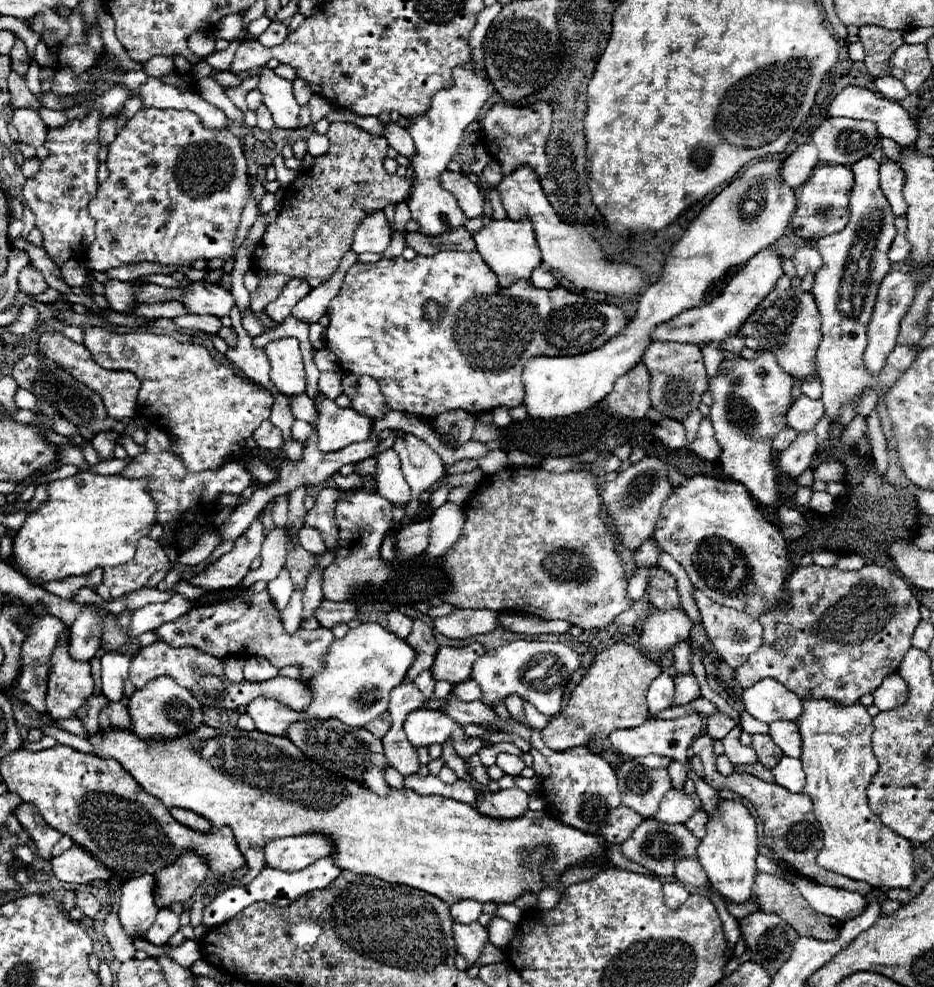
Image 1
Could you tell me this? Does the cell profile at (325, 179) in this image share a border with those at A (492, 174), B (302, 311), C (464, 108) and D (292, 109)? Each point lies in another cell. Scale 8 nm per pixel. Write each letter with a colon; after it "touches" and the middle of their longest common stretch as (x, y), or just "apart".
A: apart
B: touches (334, 270)
C: touches (411, 189)
D: apart

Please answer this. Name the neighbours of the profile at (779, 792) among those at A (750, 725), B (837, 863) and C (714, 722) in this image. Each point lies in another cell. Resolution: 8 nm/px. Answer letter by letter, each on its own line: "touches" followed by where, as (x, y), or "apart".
A: apart
B: touches (822, 846)
C: touches (709, 734)

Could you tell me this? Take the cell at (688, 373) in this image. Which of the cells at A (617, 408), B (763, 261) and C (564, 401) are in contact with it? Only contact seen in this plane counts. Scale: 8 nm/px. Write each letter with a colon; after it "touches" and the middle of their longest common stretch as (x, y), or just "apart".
A: touches (649, 381)
B: touches (674, 341)
C: touches (644, 350)

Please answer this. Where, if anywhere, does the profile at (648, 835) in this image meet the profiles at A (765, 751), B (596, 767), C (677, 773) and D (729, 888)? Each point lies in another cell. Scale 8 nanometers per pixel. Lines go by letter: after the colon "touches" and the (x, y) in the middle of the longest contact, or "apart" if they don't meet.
A: apart
B: touches (633, 832)
C: apart
D: touches (697, 847)

